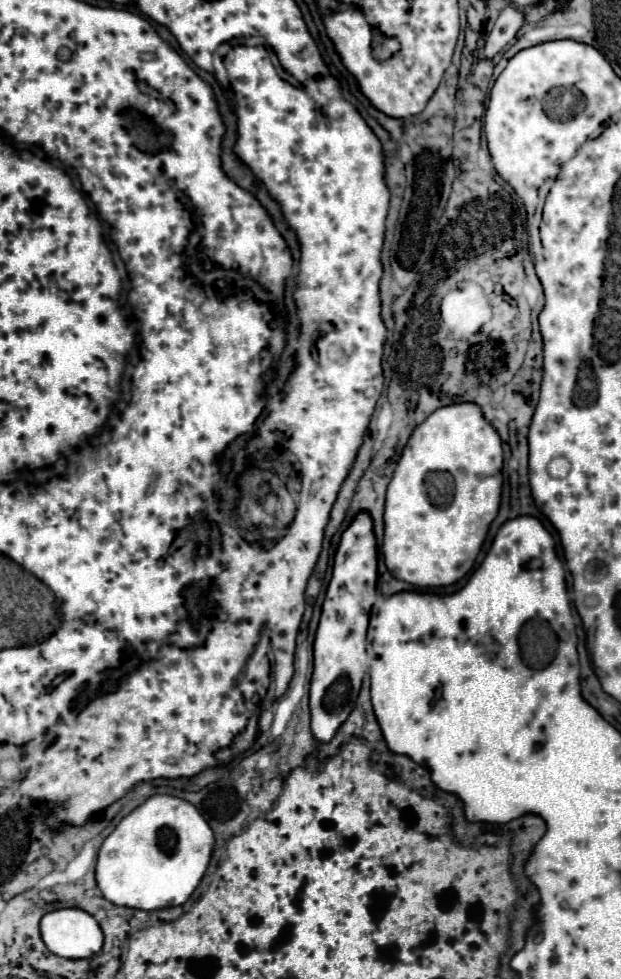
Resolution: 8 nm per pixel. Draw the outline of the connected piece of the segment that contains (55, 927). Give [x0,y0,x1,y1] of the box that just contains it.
[41,909,103,959]

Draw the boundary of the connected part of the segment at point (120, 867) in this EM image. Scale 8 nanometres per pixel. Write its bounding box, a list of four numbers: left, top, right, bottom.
[97,795,215,911]

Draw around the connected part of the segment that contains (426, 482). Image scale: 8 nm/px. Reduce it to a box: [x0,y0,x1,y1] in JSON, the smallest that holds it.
[383,403,503,587]

